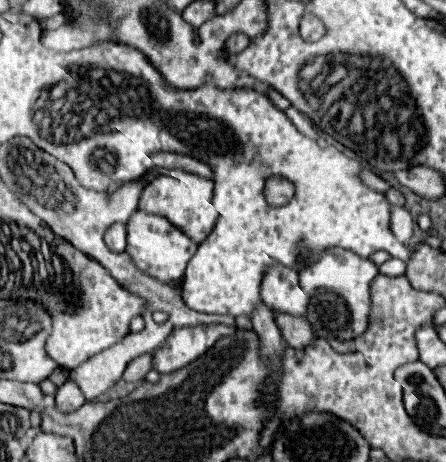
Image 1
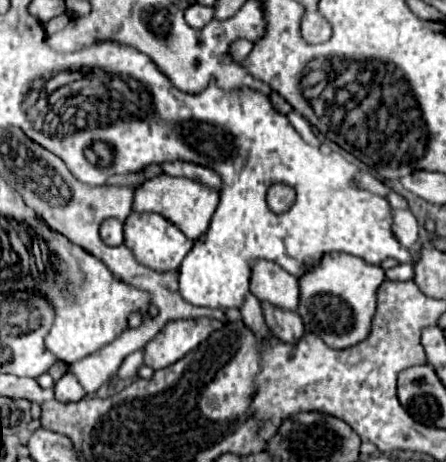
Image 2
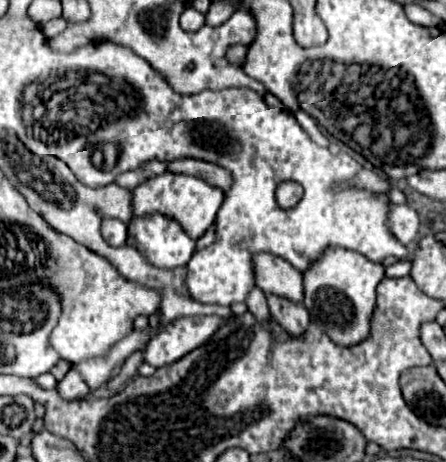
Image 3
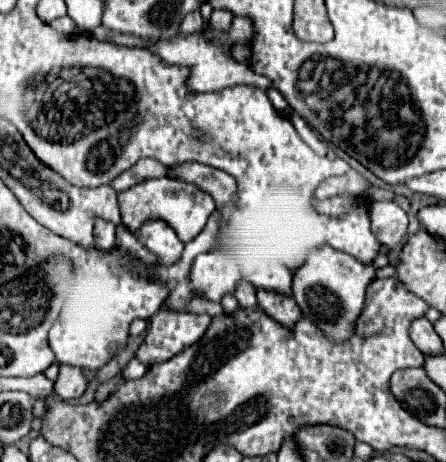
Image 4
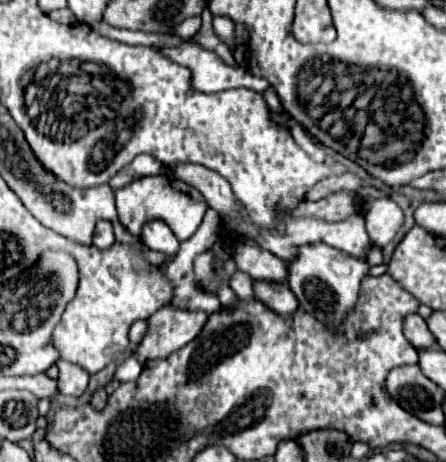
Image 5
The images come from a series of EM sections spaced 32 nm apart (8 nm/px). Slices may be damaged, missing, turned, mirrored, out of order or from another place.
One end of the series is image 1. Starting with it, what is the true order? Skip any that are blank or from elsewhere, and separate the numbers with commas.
1, 2, 3, 4, 5

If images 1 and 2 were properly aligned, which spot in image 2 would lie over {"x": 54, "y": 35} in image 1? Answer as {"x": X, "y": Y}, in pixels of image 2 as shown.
{"x": 56, "y": 37}

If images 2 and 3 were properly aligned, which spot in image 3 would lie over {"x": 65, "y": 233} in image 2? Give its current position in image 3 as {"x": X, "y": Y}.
{"x": 70, "y": 233}

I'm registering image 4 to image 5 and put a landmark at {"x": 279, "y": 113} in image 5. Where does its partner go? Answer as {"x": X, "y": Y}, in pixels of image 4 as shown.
{"x": 282, "y": 108}

